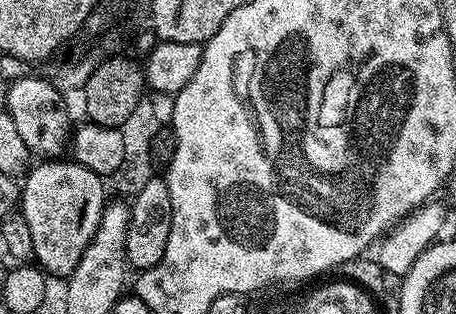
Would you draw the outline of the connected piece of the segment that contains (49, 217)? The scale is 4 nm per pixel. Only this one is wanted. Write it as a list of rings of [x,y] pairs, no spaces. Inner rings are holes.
[[[42,161],[37,164],[39,167],[31,166],[21,184],[20,214],[28,225],[28,233],[32,233],[33,258],[50,277],[68,277],[74,272],[100,225],[102,208],[108,202],[103,176],[79,163],[62,162],[66,161]]]

